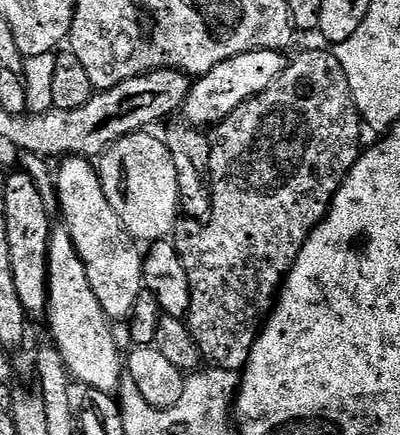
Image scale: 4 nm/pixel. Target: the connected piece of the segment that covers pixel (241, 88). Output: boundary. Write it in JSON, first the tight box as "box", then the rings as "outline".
{"box":[182,49,289,127],"outline":[[[255,49],[242,55],[234,55],[234,59],[226,59],[226,63],[218,63],[209,73],[197,76],[182,110],[182,117],[193,127],[215,127],[228,118],[246,99],[266,91],[288,70],[289,58],[279,49]]]}

